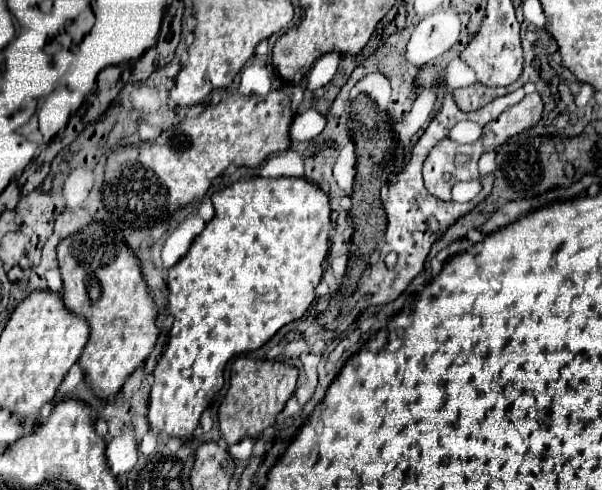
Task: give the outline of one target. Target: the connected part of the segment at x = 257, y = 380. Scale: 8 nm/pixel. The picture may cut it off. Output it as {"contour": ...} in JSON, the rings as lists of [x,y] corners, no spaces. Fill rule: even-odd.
{"contour":[[[238,357],[232,363],[230,371],[230,387],[218,409],[220,433],[228,445],[234,445],[246,437],[260,437],[262,431],[274,425],[278,413],[284,409],[286,401],[292,397],[296,389],[298,371],[288,363],[268,361],[268,359],[250,359]]]}

